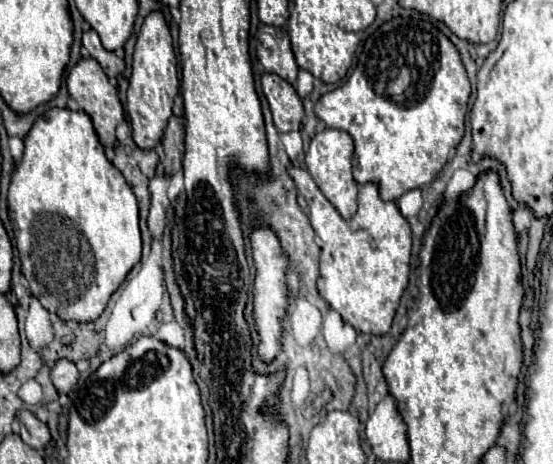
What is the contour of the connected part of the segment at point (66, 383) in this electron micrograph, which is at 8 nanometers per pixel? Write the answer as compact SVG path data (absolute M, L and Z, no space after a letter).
M65 358L57 360L53 370L51 370L51 380L53 380L57 392L65 392L67 394L79 380L79 370L77 370L75 362L65 360Z

